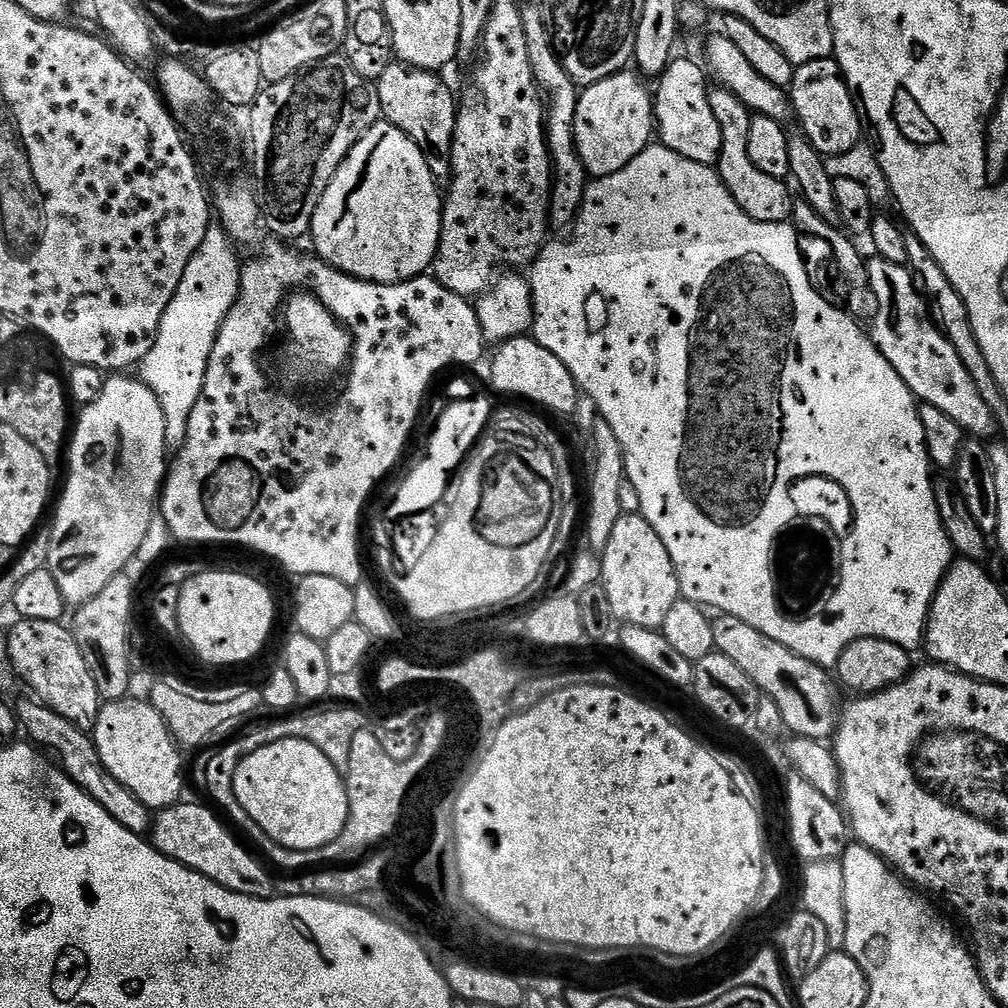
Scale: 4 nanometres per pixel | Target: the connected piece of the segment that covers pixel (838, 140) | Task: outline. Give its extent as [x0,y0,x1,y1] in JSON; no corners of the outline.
[790,59,862,158]

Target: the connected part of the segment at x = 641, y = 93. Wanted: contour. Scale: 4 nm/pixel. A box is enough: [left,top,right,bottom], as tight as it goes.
[574,70,654,177]

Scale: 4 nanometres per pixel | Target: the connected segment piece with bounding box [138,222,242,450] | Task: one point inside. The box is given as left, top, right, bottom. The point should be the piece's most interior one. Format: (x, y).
(175, 369)

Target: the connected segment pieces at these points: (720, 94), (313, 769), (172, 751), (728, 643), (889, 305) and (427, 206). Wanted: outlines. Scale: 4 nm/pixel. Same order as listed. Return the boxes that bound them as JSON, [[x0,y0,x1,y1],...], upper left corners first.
[[708,87,794,224],[232,739,348,854],[94,699,184,810],[712,614,842,742],[867,258,997,438],[310,122,442,284]]

